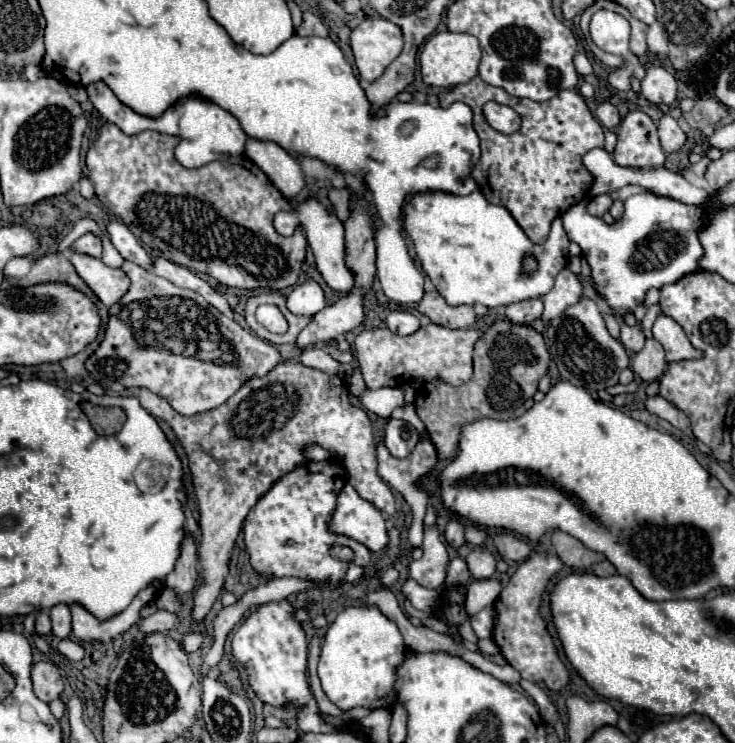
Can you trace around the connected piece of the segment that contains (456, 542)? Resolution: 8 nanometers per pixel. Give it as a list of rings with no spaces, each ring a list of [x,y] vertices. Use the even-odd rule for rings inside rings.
[[[450,520],[444,531],[444,538],[454,550],[460,550],[464,546],[464,528],[462,528],[462,524],[458,520]]]

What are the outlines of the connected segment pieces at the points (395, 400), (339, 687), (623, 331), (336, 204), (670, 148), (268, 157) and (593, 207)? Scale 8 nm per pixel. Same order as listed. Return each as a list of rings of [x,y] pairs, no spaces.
[[[380,388],[380,390],[367,389],[364,394],[358,396],[364,410],[370,410],[382,418],[390,418],[392,410],[398,406],[404,406],[404,394],[400,388]]]
[[[344,608],[328,626],[322,642],[322,654],[318,662],[318,678],[322,682],[322,690],[326,692],[328,700],[340,710],[358,706],[364,706],[368,710],[390,708],[396,668],[404,662],[406,652],[408,650],[398,626],[388,620],[378,608]]]
[[[616,314],[616,320],[620,322],[620,342],[624,344],[624,348],[638,352],[644,346],[644,334],[642,334],[640,324],[628,326],[620,314]]]
[[[348,188],[346,190],[330,190],[328,194],[328,204],[334,208],[334,214],[338,216],[340,222],[346,222],[348,216],[350,216],[350,210],[348,210]]]
[[[662,116],[660,118],[658,136],[660,136],[660,144],[666,152],[676,152],[686,142],[686,134],[682,132],[678,120],[674,120],[672,116]]]
[[[248,138],[246,156],[270,178],[270,182],[286,198],[294,198],[304,188],[300,164],[278,144]]]
[[[602,194],[602,196],[594,196],[588,204],[588,212],[592,216],[602,216],[604,212],[608,212],[612,206],[612,198],[608,194]]]

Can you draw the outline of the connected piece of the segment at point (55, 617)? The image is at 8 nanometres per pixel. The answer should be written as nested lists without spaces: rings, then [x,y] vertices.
[[[58,604],[50,608],[50,620],[52,620],[52,634],[56,638],[66,638],[72,632],[72,618],[70,608],[66,604]]]

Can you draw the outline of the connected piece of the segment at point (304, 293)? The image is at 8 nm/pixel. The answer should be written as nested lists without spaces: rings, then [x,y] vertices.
[[[308,278],[302,284],[296,284],[294,290],[288,294],[288,308],[294,314],[314,316],[324,306],[326,306],[326,302],[324,302],[324,290],[312,278]]]

